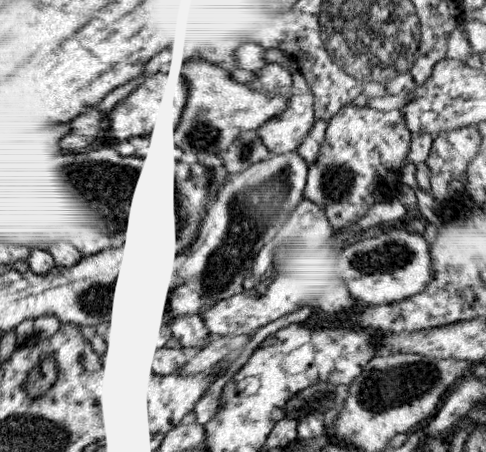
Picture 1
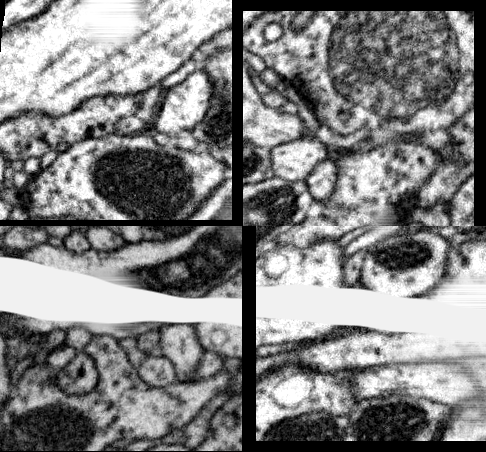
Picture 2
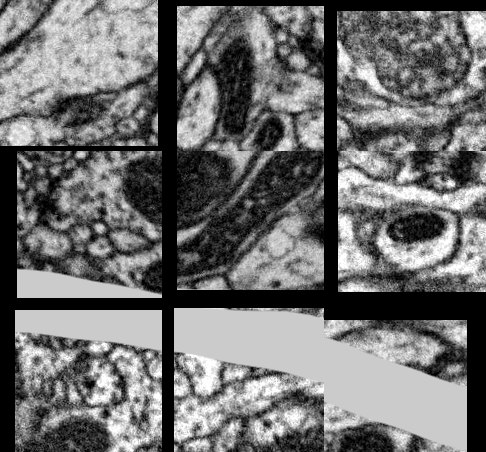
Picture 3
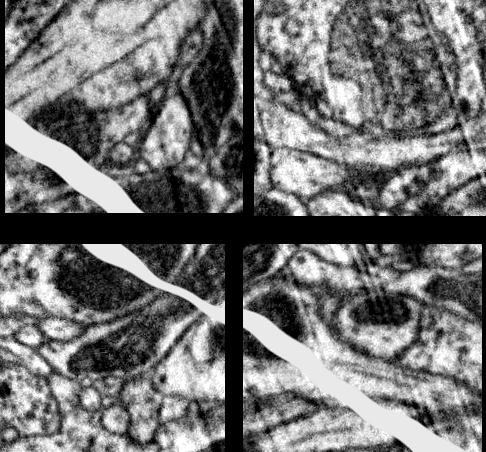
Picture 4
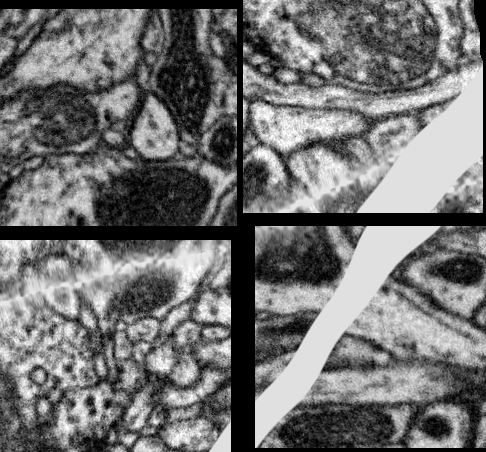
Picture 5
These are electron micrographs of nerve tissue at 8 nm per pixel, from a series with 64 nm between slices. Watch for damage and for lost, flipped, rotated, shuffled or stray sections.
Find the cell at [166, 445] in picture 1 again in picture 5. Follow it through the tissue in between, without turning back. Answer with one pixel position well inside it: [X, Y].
[198, 436]

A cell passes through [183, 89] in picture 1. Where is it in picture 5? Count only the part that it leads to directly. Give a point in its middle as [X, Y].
[155, 137]

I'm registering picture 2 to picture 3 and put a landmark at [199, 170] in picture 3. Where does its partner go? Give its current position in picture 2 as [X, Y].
[179, 178]

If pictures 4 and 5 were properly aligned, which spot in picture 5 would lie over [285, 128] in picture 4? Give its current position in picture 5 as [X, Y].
[255, 86]

